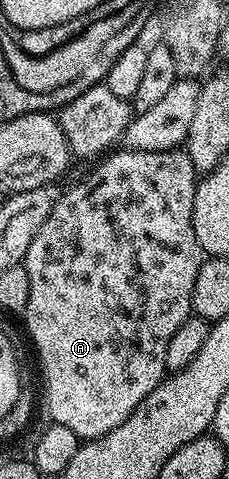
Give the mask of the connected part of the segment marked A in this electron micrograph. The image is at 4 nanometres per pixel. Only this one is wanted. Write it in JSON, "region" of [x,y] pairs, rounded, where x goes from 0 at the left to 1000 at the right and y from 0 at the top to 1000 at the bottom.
{"region":[[[520,309],[472,319],[432,342],[402,363],[371,365],[332,388],[310,388],[279,405],[253,407],[231,443],[214,443],[197,468],[179,468],[162,493],[144,493],[144,509],[127,509],[127,526],[109,526],[92,549],[127,568],[109,697],[122,708],[135,704],[135,714],[170,737],[162,764],[179,775],[179,816],[214,843],[227,883],[284,885],[284,894],[306,894],[349,919],[437,914],[493,902],[493,894],[533,885],[590,858],[598,843],[616,843],[616,835],[633,835],[633,827],[651,827],[651,818],[668,818],[668,810],[712,797],[734,779],[721,731],[755,710],[755,693],[790,685],[808,666],[838,662],[843,593],[860,593],[860,568],[895,545],[878,509],[860,509],[860,493],[843,484],[843,409],[860,357],[843,334],[825,334],[812,311],[607,315]]]}

